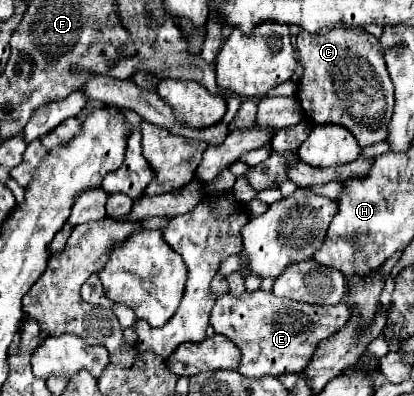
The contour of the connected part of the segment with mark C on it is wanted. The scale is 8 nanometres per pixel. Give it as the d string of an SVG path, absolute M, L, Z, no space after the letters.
M334 27L334 29L320 29L318 33L302 31L296 37L296 45L298 45L300 61L304 65L304 77L298 87L298 99L304 109L304 115L312 123L336 123L346 127L356 137L360 147L386 141L388 125L394 111L394 85L388 77L378 39L366 33L364 29Z

